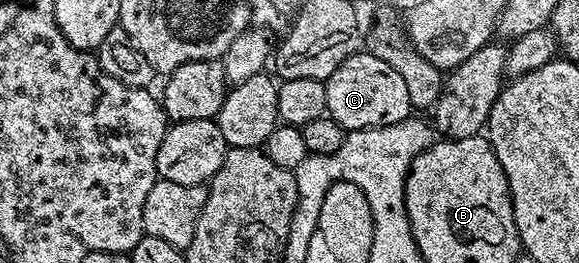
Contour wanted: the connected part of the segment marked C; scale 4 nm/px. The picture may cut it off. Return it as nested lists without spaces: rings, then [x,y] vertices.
[[[364,49],[342,61],[339,69],[324,80],[324,85],[327,89],[327,114],[346,132],[395,125],[410,118],[414,110],[403,77],[399,77],[387,61],[379,61],[379,57]]]

